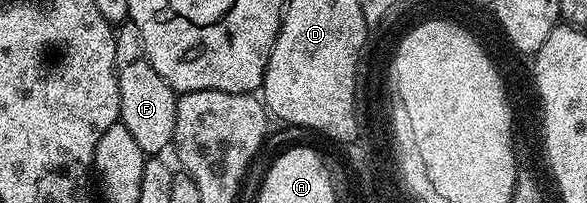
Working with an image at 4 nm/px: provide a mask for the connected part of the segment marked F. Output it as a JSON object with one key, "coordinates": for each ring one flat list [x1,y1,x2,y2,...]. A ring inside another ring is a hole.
{"coordinates":[[124,21,116,27,115,30,117,36,117,43,115,44,115,68,117,69,117,83,119,84,119,108,121,109,120,122,122,122,127,128,127,132,131,132,132,138,135,140,135,144,139,144,139,148,143,148,143,152,147,156,161,156,164,155,164,150,167,151,173,145,173,137,175,136,175,108,177,107,178,95,169,87,167,80,163,80,163,76,159,76,159,72,155,72,155,68,151,64,151,60,145,54,145,45,143,40,139,36,139,28,135,28,135,24,131,21]]}

